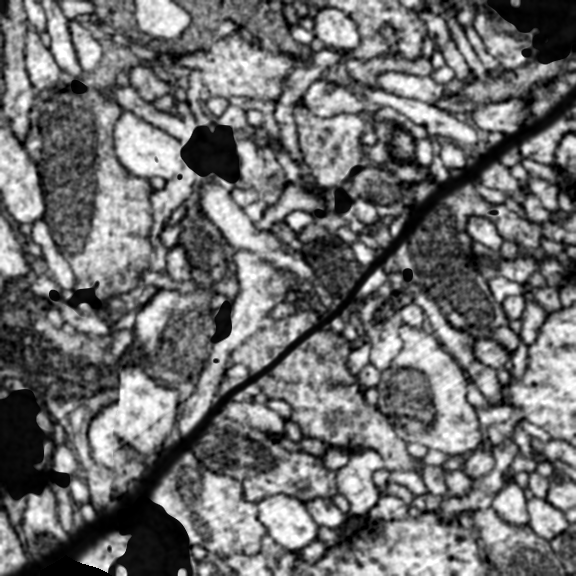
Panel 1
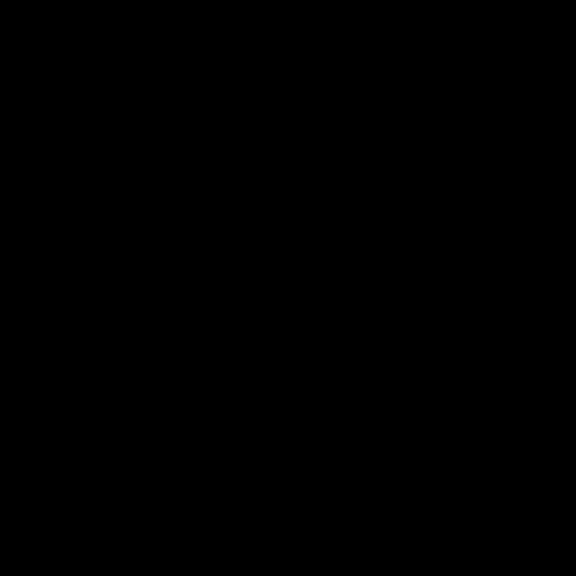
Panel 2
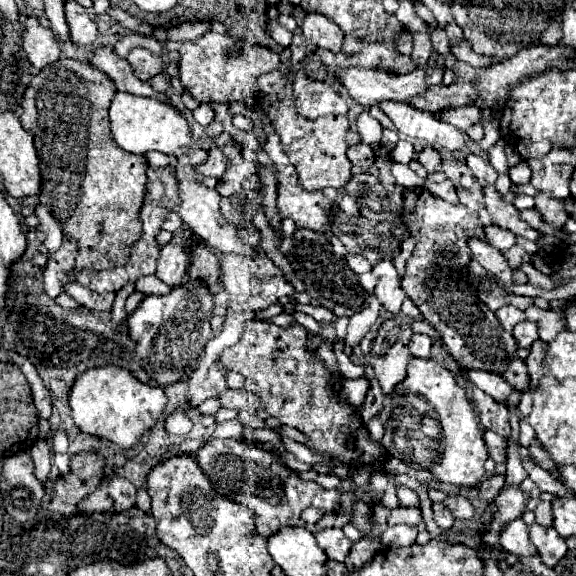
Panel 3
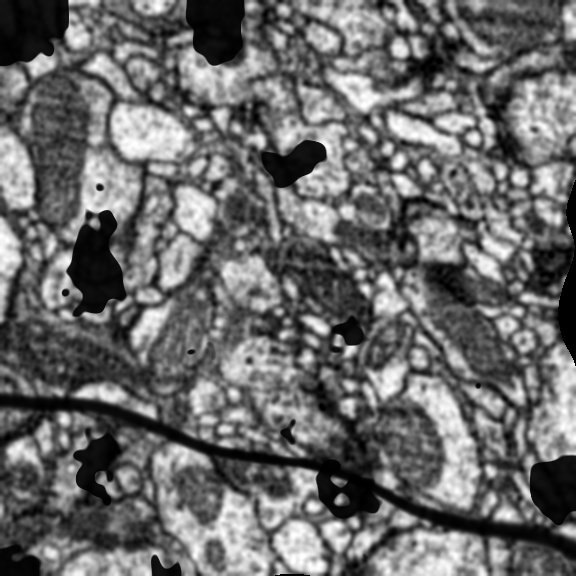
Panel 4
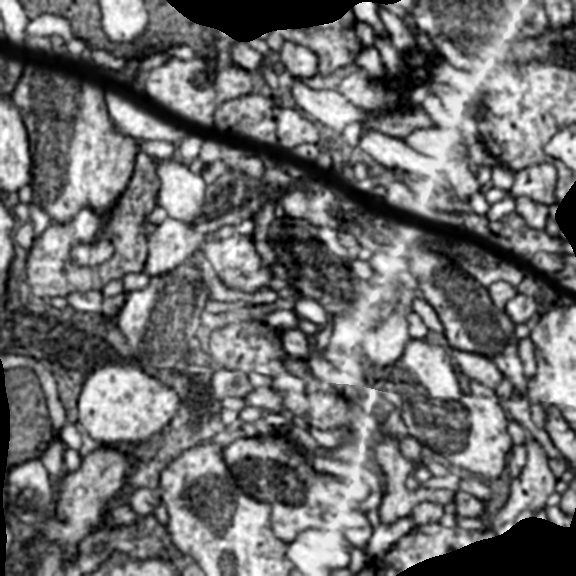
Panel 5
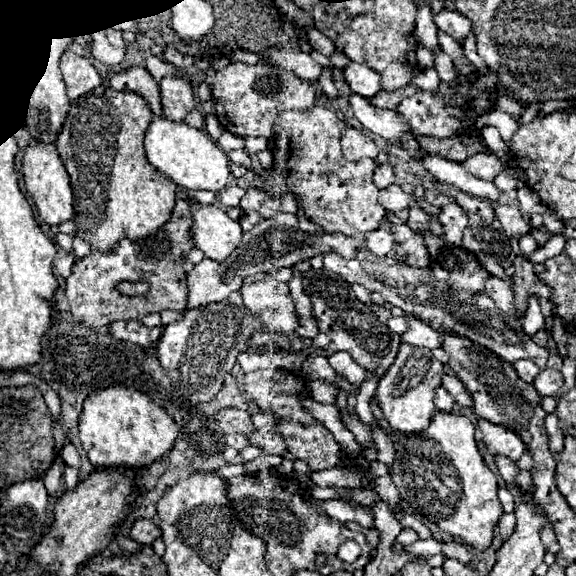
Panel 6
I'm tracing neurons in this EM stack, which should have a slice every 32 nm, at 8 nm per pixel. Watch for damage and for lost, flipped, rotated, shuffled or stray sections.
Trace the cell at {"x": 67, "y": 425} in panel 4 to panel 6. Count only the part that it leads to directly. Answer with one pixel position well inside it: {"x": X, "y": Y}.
{"x": 69, "y": 454}

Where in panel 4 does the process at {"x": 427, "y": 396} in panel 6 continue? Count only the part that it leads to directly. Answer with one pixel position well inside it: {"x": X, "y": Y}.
{"x": 384, "y": 356}

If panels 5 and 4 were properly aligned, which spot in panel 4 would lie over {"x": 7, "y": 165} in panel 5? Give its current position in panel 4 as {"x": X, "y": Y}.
{"x": 15, "y": 189}

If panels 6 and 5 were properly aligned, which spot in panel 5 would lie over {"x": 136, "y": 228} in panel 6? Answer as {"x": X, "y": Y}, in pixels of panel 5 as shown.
{"x": 96, "y": 189}

